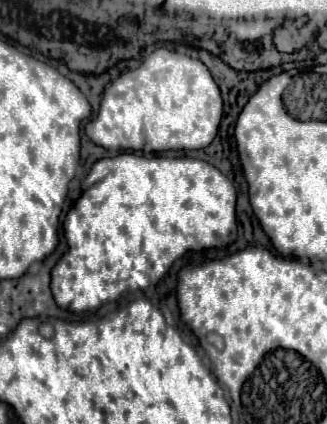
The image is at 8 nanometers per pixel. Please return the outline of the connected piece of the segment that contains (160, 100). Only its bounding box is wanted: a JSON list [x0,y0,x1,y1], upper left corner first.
[84,48,222,150]

